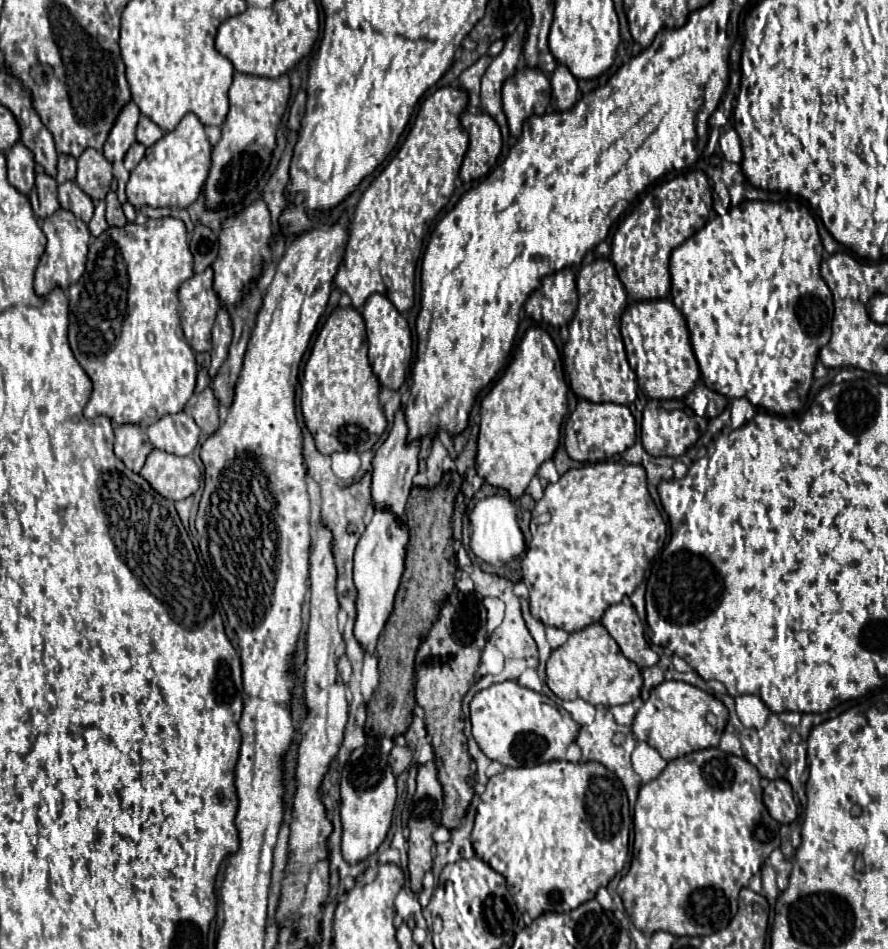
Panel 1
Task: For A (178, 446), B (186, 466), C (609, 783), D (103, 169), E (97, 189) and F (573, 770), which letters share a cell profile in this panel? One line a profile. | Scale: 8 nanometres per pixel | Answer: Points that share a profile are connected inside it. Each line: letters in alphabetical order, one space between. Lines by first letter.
A
B
C F
D E

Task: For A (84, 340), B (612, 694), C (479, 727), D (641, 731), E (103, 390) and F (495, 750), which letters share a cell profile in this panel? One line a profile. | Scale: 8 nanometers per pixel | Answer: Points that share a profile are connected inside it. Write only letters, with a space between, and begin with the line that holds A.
A E
B
C F
D

